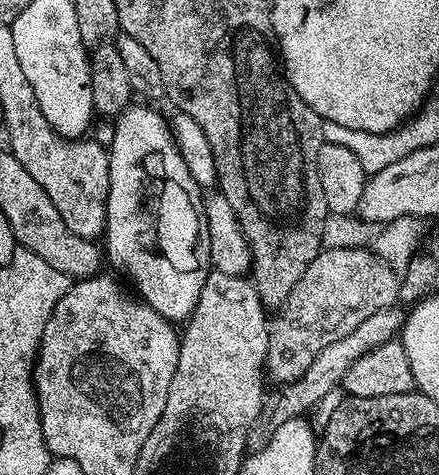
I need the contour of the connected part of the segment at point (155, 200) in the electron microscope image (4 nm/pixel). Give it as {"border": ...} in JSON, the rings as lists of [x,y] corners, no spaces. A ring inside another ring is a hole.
{"border":[[[146,102],[131,103],[129,107],[123,109],[116,117],[118,125],[114,128],[114,137],[108,143],[110,154],[110,189],[108,190],[108,202],[106,203],[106,230],[104,233],[104,256],[114,268],[119,268],[128,279],[134,283],[133,291],[150,307],[156,310],[165,320],[171,322],[185,322],[189,320],[194,312],[194,307],[198,304],[200,290],[206,281],[206,275],[212,271],[210,263],[209,246],[204,239],[204,217],[200,211],[200,193],[198,194],[198,184],[194,181],[194,176],[190,173],[191,165],[188,163],[185,155],[174,145],[174,136],[170,133],[170,128],[166,125],[166,120],[154,108]]]}

